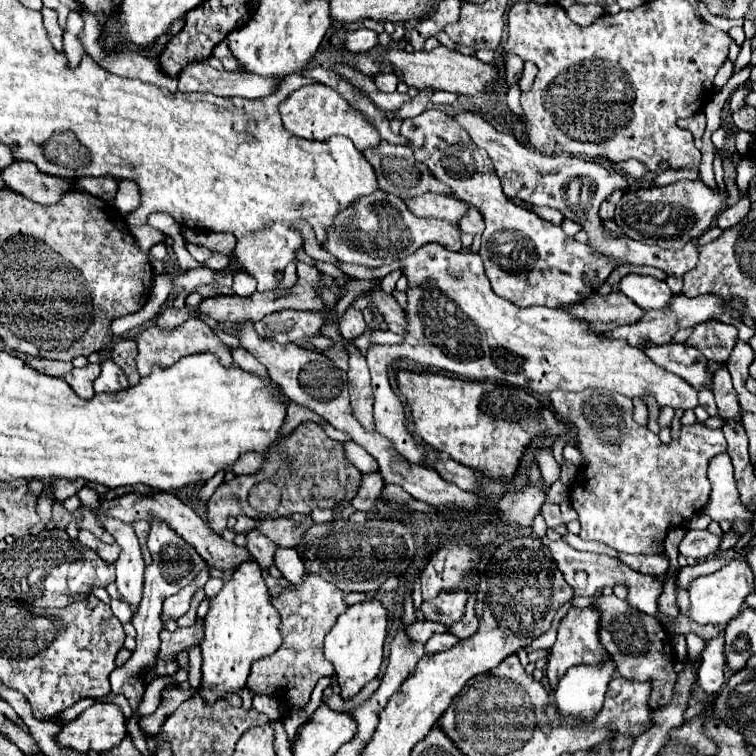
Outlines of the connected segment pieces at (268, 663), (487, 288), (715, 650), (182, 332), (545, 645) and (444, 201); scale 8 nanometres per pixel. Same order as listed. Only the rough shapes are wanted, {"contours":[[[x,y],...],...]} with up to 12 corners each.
{"contours":[[[315,574],[271,602],[283,644],[247,688],[305,706],[335,674],[323,638],[345,592]],[[481,256],[401,260],[407,328],[369,346],[375,426],[425,466],[387,384],[409,358],[527,392],[697,390],[569,312],[499,298]],[[722,630],[701,652],[698,684],[707,694],[725,682]],[[189,318],[173,330],[135,336],[137,368],[149,376],[179,358],[211,352],[233,364],[205,322]],[[566,602],[555,615],[551,628],[526,646],[528,653],[550,649],[561,619],[571,607]],[[441,194],[405,198],[425,218],[457,224],[467,212],[461,200]]]}

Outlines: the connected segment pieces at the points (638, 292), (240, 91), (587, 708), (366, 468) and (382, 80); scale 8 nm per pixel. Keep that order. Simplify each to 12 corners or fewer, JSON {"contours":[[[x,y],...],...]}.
{"contours":[[[627,274],[619,282],[643,310],[667,310],[671,290],[663,280]],[[191,62],[179,72],[181,92],[251,100],[277,92],[269,80],[241,70]],[[609,660],[573,666],[549,700],[561,716],[587,722],[615,674]],[[355,442],[345,444],[345,456],[363,472],[377,472],[373,456]],[[379,74],[375,86],[383,92],[393,92],[399,84],[395,74]]]}

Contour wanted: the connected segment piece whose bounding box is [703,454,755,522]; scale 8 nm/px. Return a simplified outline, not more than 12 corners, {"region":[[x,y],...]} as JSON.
{"region":[[727,454],[709,462],[711,498],[703,512],[719,520],[755,520],[739,498]]}

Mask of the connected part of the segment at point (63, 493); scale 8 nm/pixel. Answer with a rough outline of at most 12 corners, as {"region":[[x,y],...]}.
{"region":[[57,480],[53,494],[57,500],[77,494],[77,480]]}

